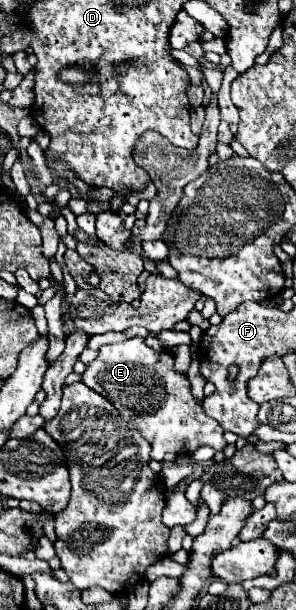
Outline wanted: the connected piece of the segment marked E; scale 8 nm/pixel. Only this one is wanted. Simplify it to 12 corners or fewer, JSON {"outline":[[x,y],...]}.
{"outline":[[143,338],[103,346],[83,382],[153,460],[223,450],[175,356]]}

